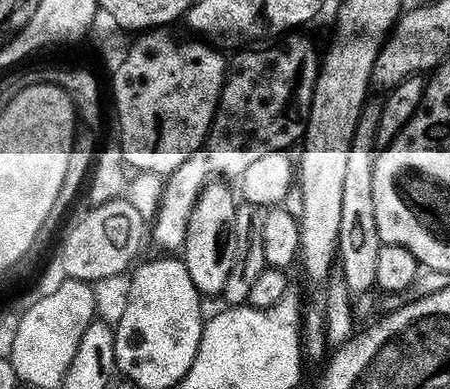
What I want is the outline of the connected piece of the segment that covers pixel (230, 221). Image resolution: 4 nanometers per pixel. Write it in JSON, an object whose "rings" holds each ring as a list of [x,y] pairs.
{"rings":[[[226,181],[207,185],[198,199],[186,234],[184,262],[188,273],[192,273],[192,285],[196,285],[203,297],[225,296],[228,279],[236,273],[236,265],[240,265],[244,254],[244,231],[242,235],[242,223],[238,220],[239,200],[235,188],[233,191],[230,187],[233,186]]]}

